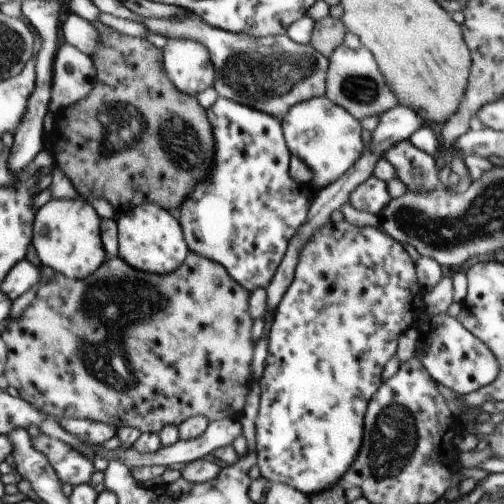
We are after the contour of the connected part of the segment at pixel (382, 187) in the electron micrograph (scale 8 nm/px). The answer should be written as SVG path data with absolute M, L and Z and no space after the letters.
M372 176L352 192L349 203L356 210L377 216L391 199L387 183Z

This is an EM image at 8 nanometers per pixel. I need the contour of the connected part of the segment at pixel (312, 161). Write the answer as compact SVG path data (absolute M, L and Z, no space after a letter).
M325 96L293 105L280 122L289 154L300 158L312 172L306 187L314 188L314 195L348 173L363 154L360 121Z

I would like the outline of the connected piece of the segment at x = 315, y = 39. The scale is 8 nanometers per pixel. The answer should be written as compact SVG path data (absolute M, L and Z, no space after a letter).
M328 15L315 22L309 45L319 54L329 58L332 52L344 43L347 32L341 19Z

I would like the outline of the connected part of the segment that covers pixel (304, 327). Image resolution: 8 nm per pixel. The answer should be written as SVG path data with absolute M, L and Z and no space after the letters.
M344 220L337 224L327 223L314 234L302 250L293 282L275 309L274 322L268 332L266 366L264 366L264 375L258 381L261 389L259 414L254 420L255 452L258 455L256 466L261 478L265 478L268 482L292 486L309 498L330 488L343 478L343 475L354 465L360 446L362 446L364 437L362 418L364 418L368 402L381 386L383 369L388 360L396 354L398 338L407 329L412 328L416 310L423 309L424 292L426 289L419 286L415 264L406 250L389 235L382 234L378 228L370 226L358 228Z

